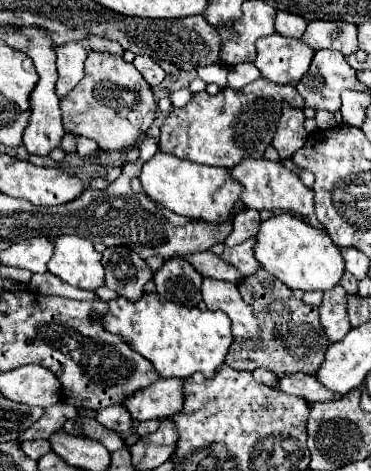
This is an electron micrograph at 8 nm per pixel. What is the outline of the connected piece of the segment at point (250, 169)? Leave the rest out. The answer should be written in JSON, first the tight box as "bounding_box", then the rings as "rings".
{"bounding_box":[229,158,326,230],"rings":[[[245,158],[239,164],[231,166],[229,172],[243,186],[241,202],[245,204],[245,208],[253,208],[253,210],[285,210],[285,212],[305,214],[311,226],[326,230],[314,213],[313,190],[307,188],[299,180],[299,176],[295,176],[291,170],[287,170],[281,162],[271,162],[267,158],[261,158],[261,160]]]}

